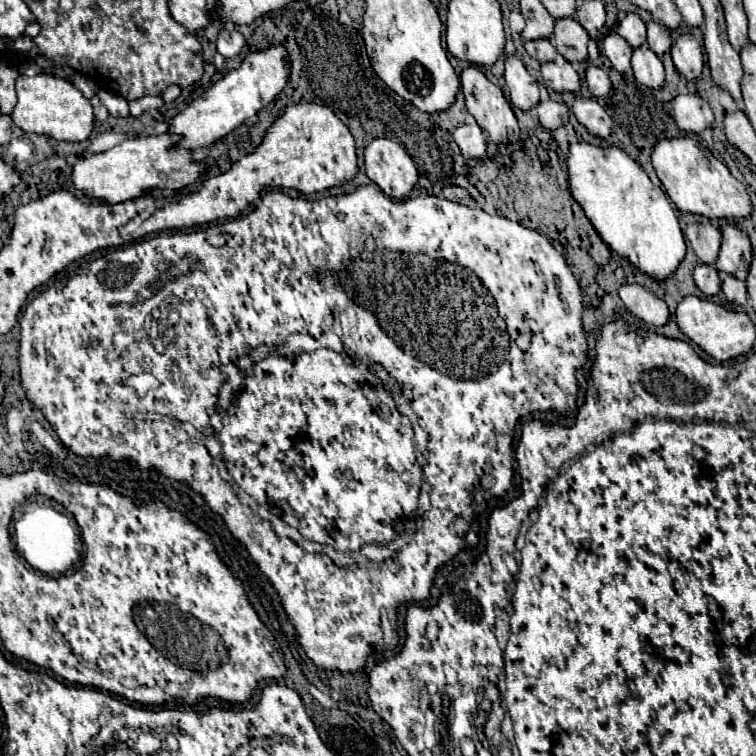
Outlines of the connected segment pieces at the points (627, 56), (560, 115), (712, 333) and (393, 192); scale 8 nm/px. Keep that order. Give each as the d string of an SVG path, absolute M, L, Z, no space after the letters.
M611 32L605 36L603 40L603 54L611 60L613 68L621 74L625 74L627 70L631 70L631 54L633 54L633 48L617 34L617 32Z
M551 98L541 100L537 104L535 112L537 112L537 118L539 118L539 122L545 130L555 130L555 128L561 128L563 124L569 122L567 106L559 104L559 102L553 102Z
M699 296L683 298L675 310L675 322L693 344L703 348L711 358L719 362L747 354L755 342L755 324L749 320L745 312L725 308L707 298L699 298Z
M375 138L365 148L367 176L395 200L407 198L419 180L419 172L405 148L387 138Z

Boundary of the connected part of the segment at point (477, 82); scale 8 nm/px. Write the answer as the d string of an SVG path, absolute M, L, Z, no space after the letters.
M469 66L461 72L461 90L465 94L465 104L467 104L469 114L477 120L481 130L487 132L491 142L509 144L509 142L519 140L519 126L517 126L517 118L511 110L511 104L505 100L501 88L497 84L493 84L479 68Z

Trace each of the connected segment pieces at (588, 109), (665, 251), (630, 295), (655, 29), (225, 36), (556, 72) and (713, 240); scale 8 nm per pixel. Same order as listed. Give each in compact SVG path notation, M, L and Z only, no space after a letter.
M577 98L571 110L579 120L579 124L583 124L591 136L597 136L603 140L609 138L611 118L595 98Z
M577 142L567 158L569 192L583 208L601 240L653 280L669 278L685 258L685 240L667 194L655 186L645 170L619 148L599 148Z
M625 284L619 288L619 296L625 304L625 308L635 314L637 318L641 318L647 324L653 326L663 326L669 320L669 310L667 304L657 298L655 294L647 292L645 288L641 288L639 284Z
M649 22L647 24L647 44L661 58L671 48L671 34L669 34L669 30L665 26L661 26L661 24Z
M223 28L217 38L217 52L225 58L235 58L245 46L245 38L235 28Z
M565 60L543 62L541 74L543 74L545 86L553 88L555 92L579 92L579 86L581 86L579 74Z
M699 222L699 224L689 224L685 230L687 240L693 246L695 256L703 264L715 264L719 256L719 244L721 244L721 232L715 224L711 222Z

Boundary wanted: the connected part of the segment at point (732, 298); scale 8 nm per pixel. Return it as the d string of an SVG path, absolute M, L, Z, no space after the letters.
M725 276L723 278L723 286L721 286L723 294L725 294L725 300L729 304L735 304L735 306L745 306L749 302L749 296L747 296L747 288L745 288L745 282L733 278L733 276Z

